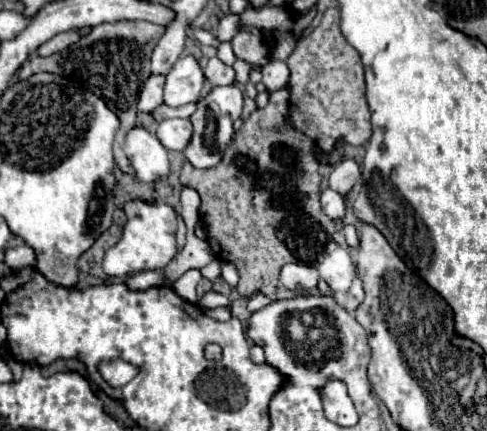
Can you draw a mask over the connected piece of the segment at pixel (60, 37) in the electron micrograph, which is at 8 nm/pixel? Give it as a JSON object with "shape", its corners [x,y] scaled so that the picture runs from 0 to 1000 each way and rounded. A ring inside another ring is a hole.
{"shape":[[[136,72],[136,77],[119,77],[111,90],[94,95],[90,104],[78,109],[78,128],[82,132],[99,132],[99,128],[111,128],[119,118],[131,118],[136,109],[144,109],[148,100],[156,100],[164,90],[160,72]]]}

